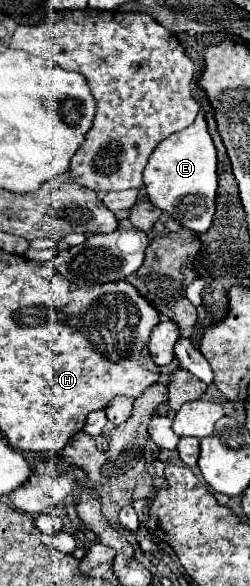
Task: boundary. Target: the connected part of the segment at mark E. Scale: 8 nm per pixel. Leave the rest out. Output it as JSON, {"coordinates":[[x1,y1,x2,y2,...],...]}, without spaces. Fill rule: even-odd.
{"coordinates":[[203,111,187,129,173,133,155,147,143,171,143,179,151,203,161,211,171,213,171,217,183,227,195,233,205,233,211,227,217,191,217,151,211,135,207,133]]}

